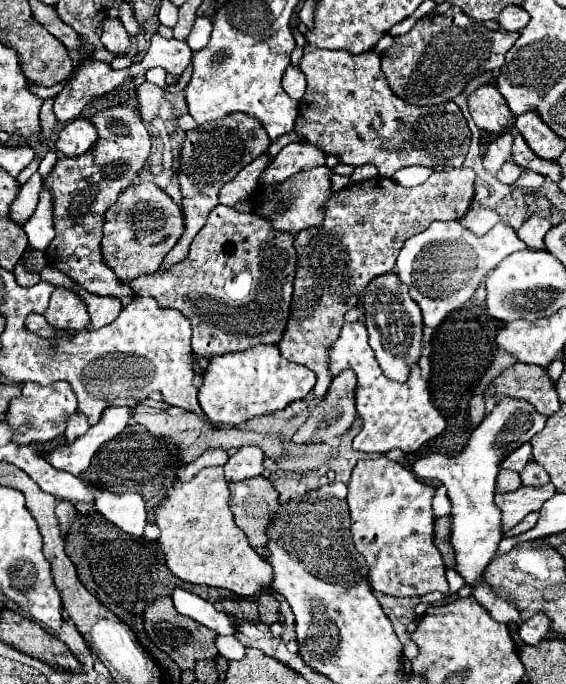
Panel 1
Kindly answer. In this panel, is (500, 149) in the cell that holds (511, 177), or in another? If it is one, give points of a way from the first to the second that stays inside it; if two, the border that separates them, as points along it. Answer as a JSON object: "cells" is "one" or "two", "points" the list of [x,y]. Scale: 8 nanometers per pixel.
{"cells":"two","points":[[495,174],[499,172],[499,170],[503,167],[503,164],[505,164],[505,162],[508,162],[512,159]]}

